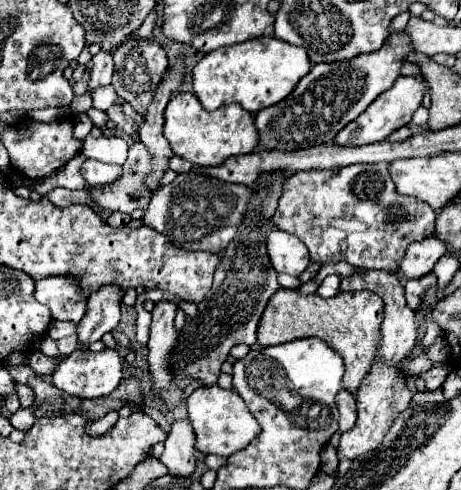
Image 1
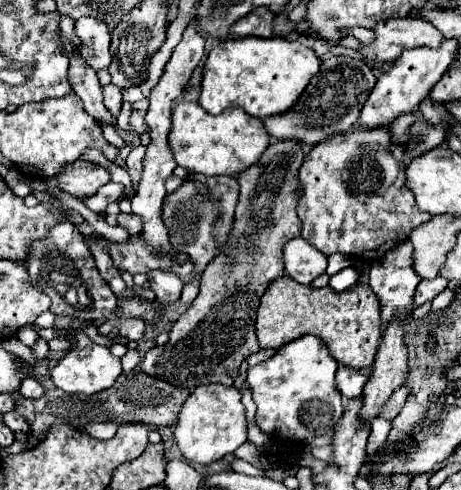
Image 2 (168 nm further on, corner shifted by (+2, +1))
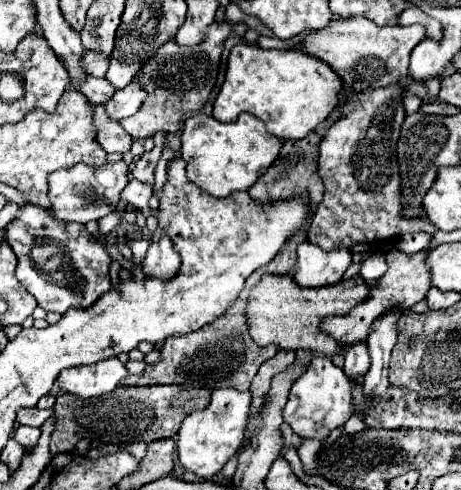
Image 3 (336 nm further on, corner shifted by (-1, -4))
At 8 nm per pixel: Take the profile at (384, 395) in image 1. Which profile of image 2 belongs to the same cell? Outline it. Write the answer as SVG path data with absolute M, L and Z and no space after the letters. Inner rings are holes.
M393 319L381 337L379 351L371 365L369 379L363 389L361 419L371 421L377 417L379 407L391 397L391 393L403 385L407 369L407 347L403 345L403 319Z

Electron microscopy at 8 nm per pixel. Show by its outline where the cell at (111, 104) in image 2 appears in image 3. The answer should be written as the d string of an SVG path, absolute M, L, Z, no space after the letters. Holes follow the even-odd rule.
M88 78L88 82L84 82L82 86L82 94L92 102L92 104L106 104L112 96L114 96L116 88L104 80L104 78Z

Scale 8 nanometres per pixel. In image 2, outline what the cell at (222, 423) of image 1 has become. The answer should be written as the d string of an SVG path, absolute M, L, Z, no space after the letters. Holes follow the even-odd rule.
M217 383L201 385L183 403L175 427L175 443L187 461L199 465L211 465L221 457L225 457L227 453L233 453L245 441L247 441L245 407L241 403L239 389Z

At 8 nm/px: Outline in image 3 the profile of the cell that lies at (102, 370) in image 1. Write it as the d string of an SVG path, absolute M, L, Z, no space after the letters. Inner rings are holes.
M118 358L100 360L90 366L76 366L62 370L58 376L58 384L62 390L80 396L80 398L92 398L112 392L120 380L126 378L126 368Z

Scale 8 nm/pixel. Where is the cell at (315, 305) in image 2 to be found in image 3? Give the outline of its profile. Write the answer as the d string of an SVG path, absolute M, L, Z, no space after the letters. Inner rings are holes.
M264 274L258 286L250 292L248 298L248 328L252 330L252 338L260 346L278 346L280 350L310 350L316 354L324 354L328 358L336 354L344 354L348 348L338 344L336 338L320 330L320 324L326 316L334 314L348 314L352 308L368 300L370 286L360 278L354 276L346 282L338 282L324 288L304 290L296 286L292 276L276 276Z

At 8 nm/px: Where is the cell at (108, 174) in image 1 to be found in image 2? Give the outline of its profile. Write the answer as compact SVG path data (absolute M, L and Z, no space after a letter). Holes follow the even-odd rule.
M77 159L69 165L65 165L65 169L61 169L61 173L57 173L57 187L73 197L77 197L79 201L91 197L93 193L97 193L97 189L101 185L107 185L111 175L105 167L85 161L85 159Z

